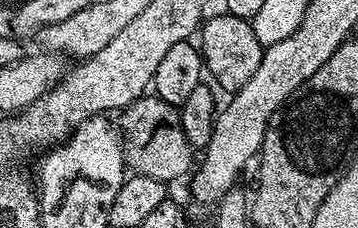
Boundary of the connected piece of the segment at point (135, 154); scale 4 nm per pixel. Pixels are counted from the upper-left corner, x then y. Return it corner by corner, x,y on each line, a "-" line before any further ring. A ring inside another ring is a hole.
154,93
144,94
142,99
133,101
118,116
117,126
123,137
126,166
134,174
153,177
171,185
174,179
181,178
183,174
186,176
192,170
193,148
189,137
185,137
185,129
181,127
181,117
175,105
167,104

